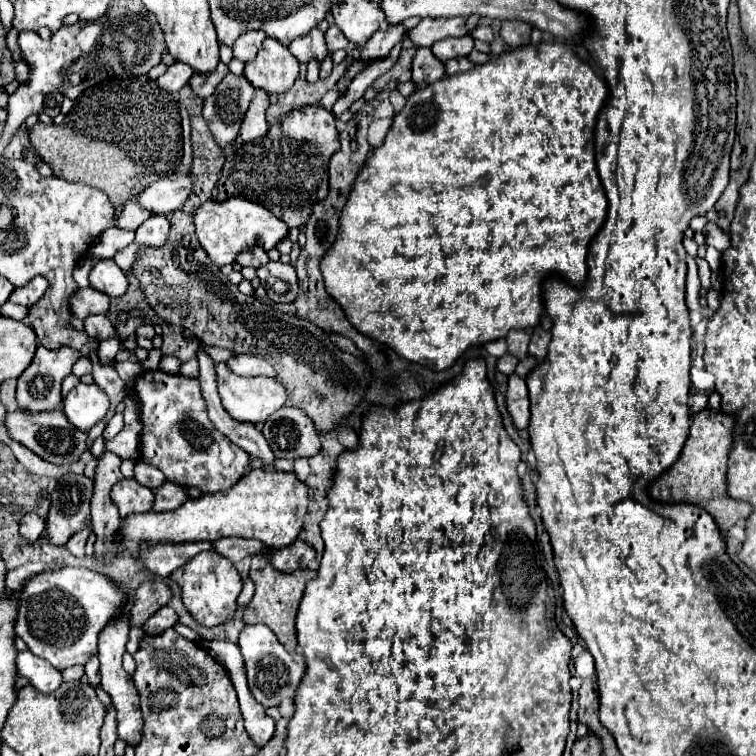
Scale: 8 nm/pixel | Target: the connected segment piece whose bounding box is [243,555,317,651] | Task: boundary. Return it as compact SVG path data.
M255 555L253 561L251 561L249 577L255 583L255 595L253 595L251 603L243 611L243 621L245 623L263 623L263 625L267 625L277 635L277 639L283 643L283 647L287 651L295 651L297 649L295 615L297 615L305 585L311 579L315 579L317 573L311 571L311 569L299 569L295 573L281 573L281 571L273 569L273 565L265 557Z

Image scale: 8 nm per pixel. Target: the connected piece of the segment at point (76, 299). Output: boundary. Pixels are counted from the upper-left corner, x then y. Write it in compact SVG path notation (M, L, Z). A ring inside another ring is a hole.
M79 287L71 297L69 297L69 313L77 319L83 321L83 317L97 315L97 313L107 313L111 305L109 295L99 293L91 287Z

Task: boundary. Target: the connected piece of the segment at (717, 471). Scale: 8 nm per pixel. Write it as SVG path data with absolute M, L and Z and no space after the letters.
M703 409L693 415L691 419L691 433L689 439L679 455L679 459L663 471L649 487L647 493L653 501L659 503L691 503L705 509L717 523L721 535L727 535L727 531L739 521L747 519L751 513L751 505L743 501L735 501L727 493L727 461L729 451L733 445L733 417L721 411Z

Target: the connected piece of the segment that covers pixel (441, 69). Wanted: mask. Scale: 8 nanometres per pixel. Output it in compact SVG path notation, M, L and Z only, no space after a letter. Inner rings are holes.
M419 47L411 65L411 81L415 85L421 85L421 83L429 85L443 79L443 75L445 75L445 65L435 59L431 49Z

